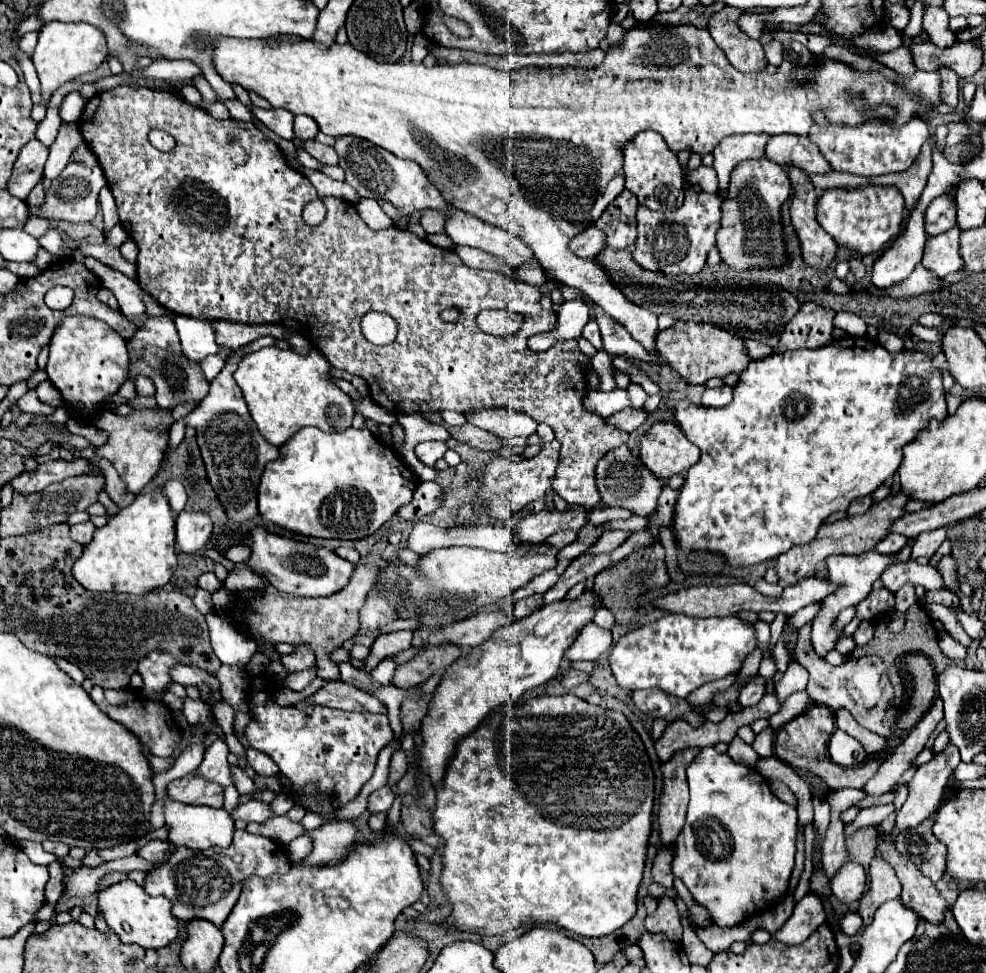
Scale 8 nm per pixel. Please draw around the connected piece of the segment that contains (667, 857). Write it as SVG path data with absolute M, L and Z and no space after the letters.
M674 845L672 847L662 847L654 859L652 865L652 879L654 883L662 887L672 887L674 875L672 875L672 859L674 859Z

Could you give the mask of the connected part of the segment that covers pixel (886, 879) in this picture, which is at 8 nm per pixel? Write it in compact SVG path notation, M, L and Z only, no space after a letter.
M876 855L874 861L870 863L870 889L860 899L860 907L858 907L864 925L870 925L876 909L882 903L890 899L898 899L900 893L902 893L902 883L896 877L896 871L880 855Z

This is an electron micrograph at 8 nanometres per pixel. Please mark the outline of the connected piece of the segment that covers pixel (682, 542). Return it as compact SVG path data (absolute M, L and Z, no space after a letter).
M844 337L838 341L832 341L826 347L820 349L800 349L800 351L790 351L790 353L774 353L766 359L752 361L750 367L740 375L740 381L736 383L734 389L734 401L730 405L721 408L704 407L695 405L680 391L668 391L662 393L660 387L638 373L638 369L624 357L614 359L614 367L620 371L626 371L630 375L630 381L640 383L648 395L664 395L668 411L676 417L680 429L684 435L700 449L700 461L688 469L686 481L680 489L676 507L674 507L674 519L672 519L672 529L674 529L674 539L680 551L688 557L694 551L706 551L706 553L718 553L726 559L726 565L732 569L738 567L750 567L762 561L776 559L780 553L786 553L794 545L808 545L814 541L818 527L824 523L824 519L832 513L846 511L848 505L862 497L874 493L888 477L892 477L900 463L902 463L902 447L914 439L914 435L924 429L930 419L944 419L946 417L946 399L944 399L944 389L942 389L942 375L936 367L930 363L932 359L924 353L888 353L880 343L868 341L864 337Z

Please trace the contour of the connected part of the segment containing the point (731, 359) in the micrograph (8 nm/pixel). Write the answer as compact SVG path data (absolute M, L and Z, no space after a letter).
M678 321L670 329L658 331L656 348L660 357L664 357L678 373L692 385L702 385L710 377L728 377L732 373L740 375L752 357L746 351L746 339L738 337L722 327L710 323Z

